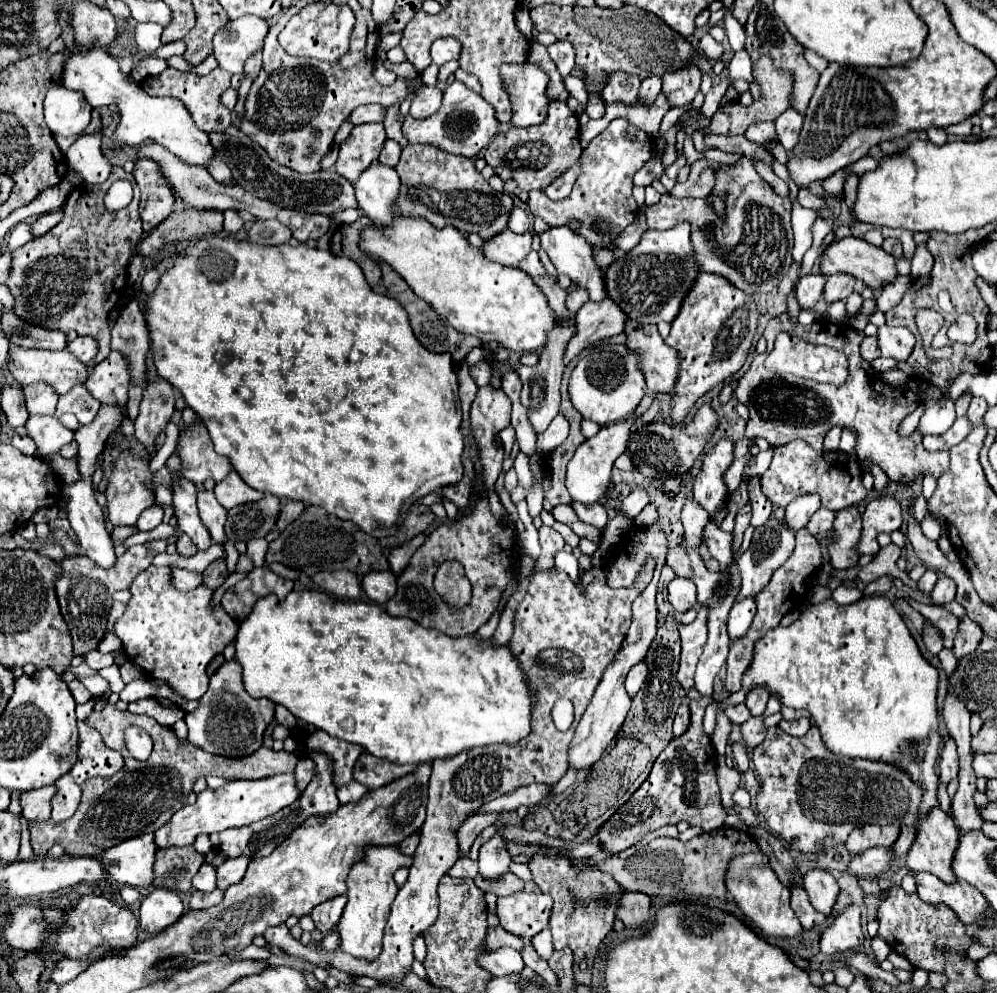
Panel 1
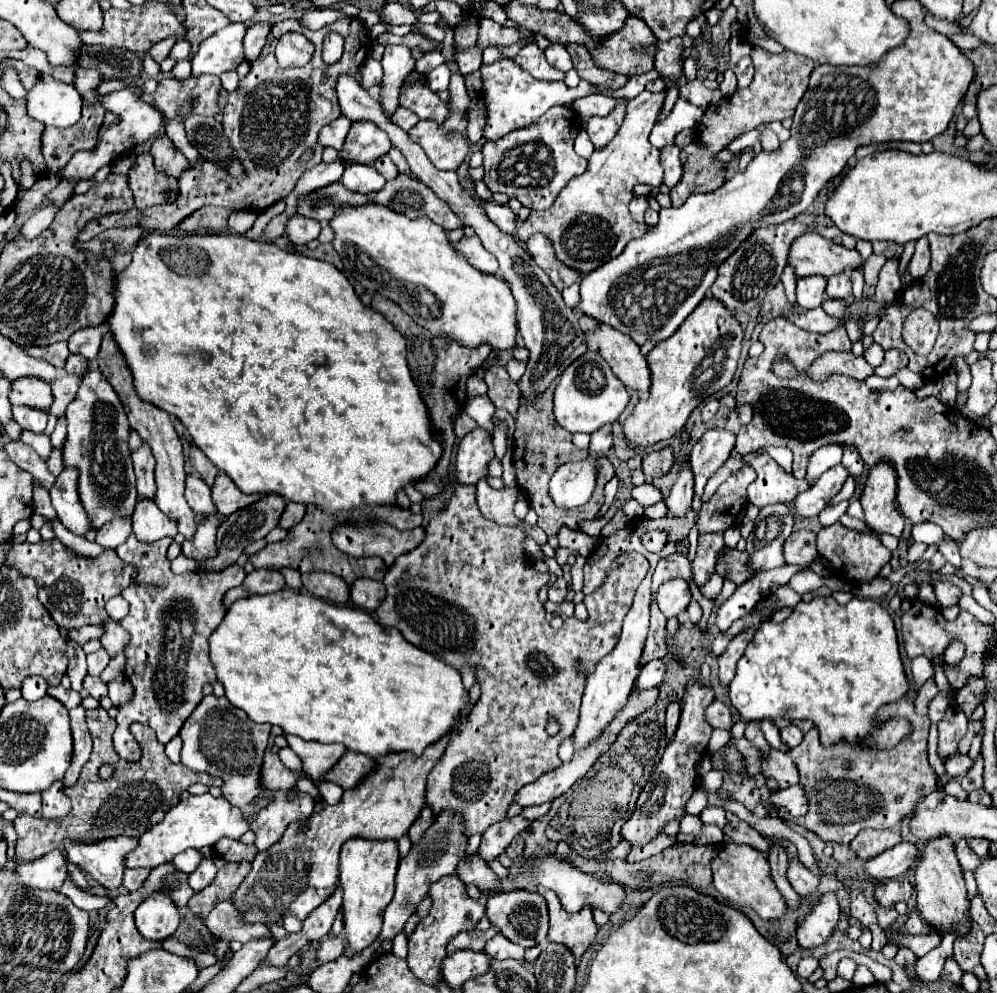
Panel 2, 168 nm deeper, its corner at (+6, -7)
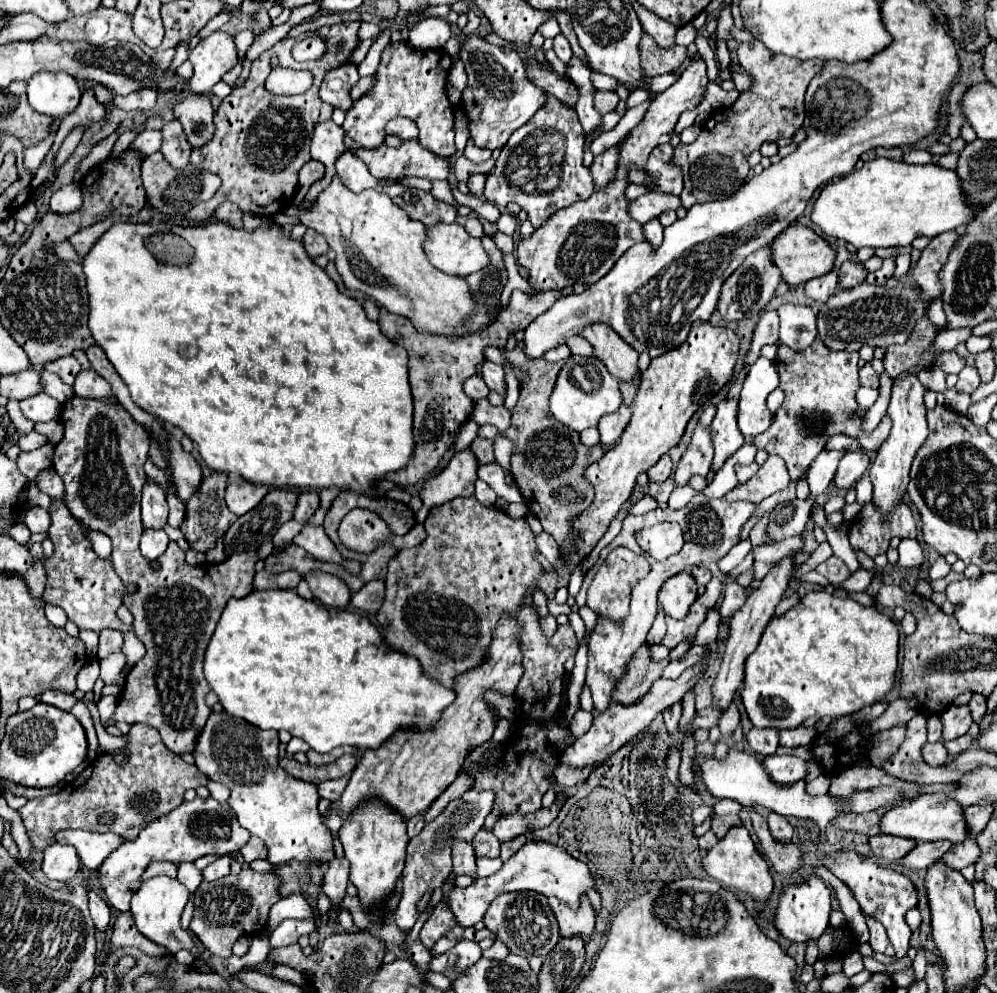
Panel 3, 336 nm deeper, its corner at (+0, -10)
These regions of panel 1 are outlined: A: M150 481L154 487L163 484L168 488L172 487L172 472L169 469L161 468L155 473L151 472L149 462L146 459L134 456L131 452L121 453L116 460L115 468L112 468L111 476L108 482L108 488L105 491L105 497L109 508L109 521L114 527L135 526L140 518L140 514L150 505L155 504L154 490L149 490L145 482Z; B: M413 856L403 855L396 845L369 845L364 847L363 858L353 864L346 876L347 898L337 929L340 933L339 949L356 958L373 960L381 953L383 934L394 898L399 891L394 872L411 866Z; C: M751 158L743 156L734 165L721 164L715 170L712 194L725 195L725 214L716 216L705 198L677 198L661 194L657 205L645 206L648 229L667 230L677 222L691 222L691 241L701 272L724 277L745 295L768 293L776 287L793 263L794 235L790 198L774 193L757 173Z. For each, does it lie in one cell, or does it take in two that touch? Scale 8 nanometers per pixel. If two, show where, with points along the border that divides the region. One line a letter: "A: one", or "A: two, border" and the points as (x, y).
A: one
B: one
C: one

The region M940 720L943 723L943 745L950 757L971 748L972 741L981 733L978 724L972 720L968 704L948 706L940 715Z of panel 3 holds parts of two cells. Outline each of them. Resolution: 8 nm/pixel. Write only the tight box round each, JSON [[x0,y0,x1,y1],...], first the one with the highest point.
[[940,705,973,741],[943,722,981,757]]

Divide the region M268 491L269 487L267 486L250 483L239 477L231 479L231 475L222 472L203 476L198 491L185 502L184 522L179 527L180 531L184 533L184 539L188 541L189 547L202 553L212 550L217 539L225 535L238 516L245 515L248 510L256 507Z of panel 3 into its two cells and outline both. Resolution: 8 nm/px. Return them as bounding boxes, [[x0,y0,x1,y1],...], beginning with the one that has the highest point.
[[179,472,238,553],[225,477,269,515]]

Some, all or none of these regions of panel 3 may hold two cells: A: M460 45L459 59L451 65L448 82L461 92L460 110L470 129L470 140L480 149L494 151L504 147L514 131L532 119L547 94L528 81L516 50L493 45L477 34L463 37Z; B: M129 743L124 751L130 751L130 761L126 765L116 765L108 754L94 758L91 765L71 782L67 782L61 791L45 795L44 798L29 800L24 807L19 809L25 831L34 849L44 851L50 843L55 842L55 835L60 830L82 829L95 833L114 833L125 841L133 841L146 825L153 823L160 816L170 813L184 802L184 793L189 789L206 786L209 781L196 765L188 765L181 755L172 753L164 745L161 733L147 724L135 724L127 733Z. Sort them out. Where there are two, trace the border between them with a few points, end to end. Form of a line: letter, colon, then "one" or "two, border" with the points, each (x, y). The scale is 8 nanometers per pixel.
A: two, border (459, 59), (463, 62), (466, 73), (466, 84), (461, 92)
B: one

